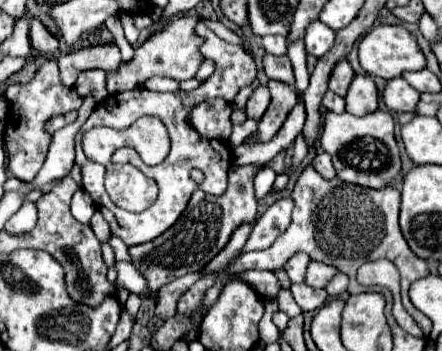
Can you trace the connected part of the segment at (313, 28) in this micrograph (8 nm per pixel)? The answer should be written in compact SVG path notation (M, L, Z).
M316 20L308 26L306 36L304 36L306 52L320 58L334 46L334 38L336 38L336 32L332 28L328 28L326 24L322 24L320 20Z

